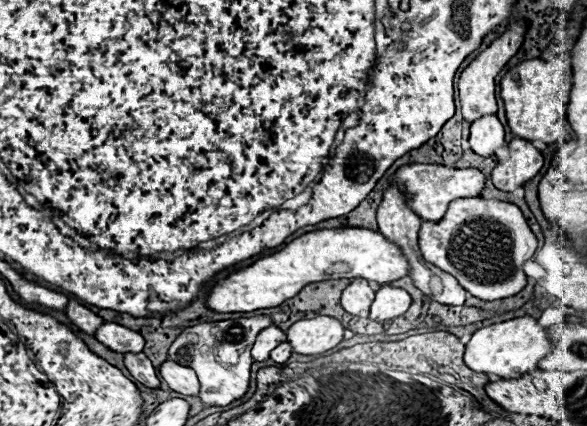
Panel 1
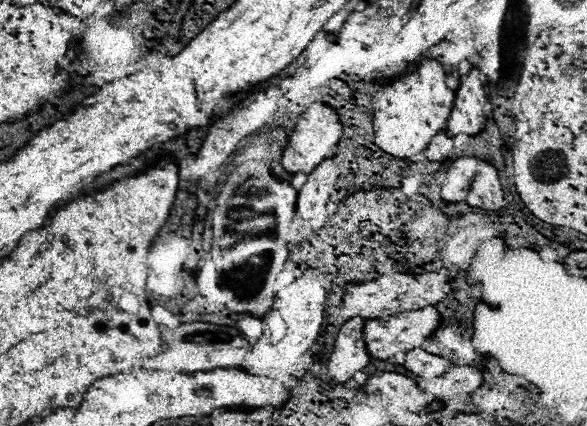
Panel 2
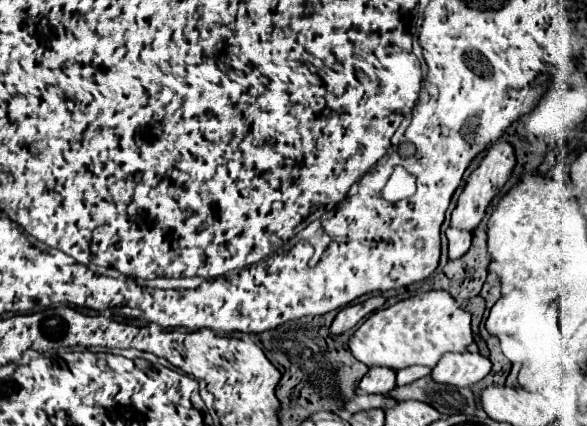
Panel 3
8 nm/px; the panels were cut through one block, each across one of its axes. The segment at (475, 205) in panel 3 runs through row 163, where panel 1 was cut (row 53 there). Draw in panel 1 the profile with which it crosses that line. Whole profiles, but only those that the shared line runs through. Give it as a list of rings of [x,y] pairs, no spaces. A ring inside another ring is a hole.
[[[516,20],[510,24],[510,30],[506,34],[502,34],[498,40],[494,40],[476,60],[472,60],[468,64],[468,68],[460,74],[458,80],[458,90],[460,90],[460,104],[462,104],[462,116],[466,122],[474,122],[482,116],[488,114],[496,114],[498,104],[496,104],[496,76],[500,74],[500,70],[506,66],[506,62],[518,52],[518,48],[522,46],[524,40],[524,32],[526,32],[526,22],[524,20]]]

